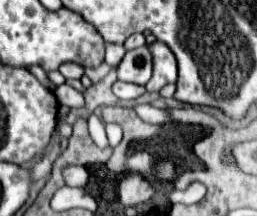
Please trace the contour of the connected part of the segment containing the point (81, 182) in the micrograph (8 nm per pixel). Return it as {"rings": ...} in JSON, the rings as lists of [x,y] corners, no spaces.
{"rings":[[[66,167],[64,169],[64,179],[66,185],[70,187],[84,187],[88,183],[88,171],[84,167]]]}

